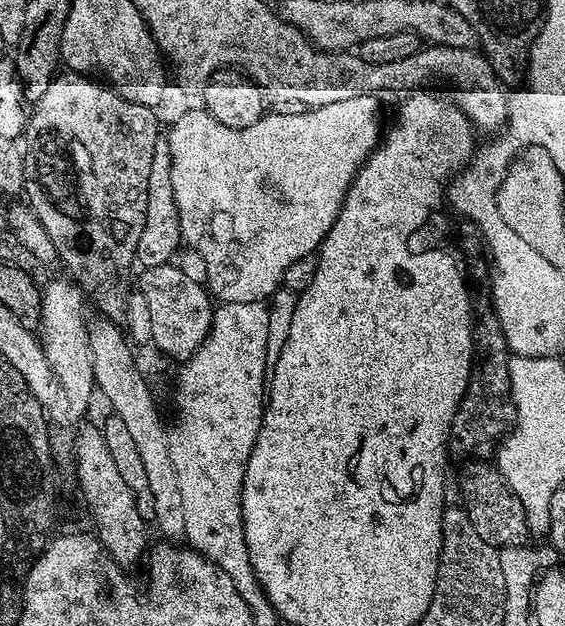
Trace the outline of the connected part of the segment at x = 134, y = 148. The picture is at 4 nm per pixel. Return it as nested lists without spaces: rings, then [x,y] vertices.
[[[73,71],[67,72],[65,74],[67,77],[61,77],[61,75],[55,76],[44,91],[42,98],[36,101],[36,107],[38,110],[31,112],[28,117],[28,124],[24,130],[25,136],[28,138],[30,136],[30,150],[27,148],[24,153],[25,163],[26,163],[26,179],[24,182],[24,197],[28,202],[31,209],[34,210],[34,214],[40,219],[42,226],[46,231],[48,231],[48,237],[52,239],[52,243],[58,251],[58,256],[64,262],[66,260],[66,265],[75,273],[73,276],[78,277],[90,277],[90,281],[95,285],[96,288],[102,289],[105,285],[110,285],[118,277],[118,272],[121,269],[126,269],[134,261],[134,252],[143,244],[140,239],[140,231],[144,231],[144,215],[146,214],[146,208],[148,207],[148,174],[152,171],[152,155],[154,154],[154,148],[160,144],[160,137],[158,137],[158,113],[155,110],[144,107],[140,103],[132,103],[128,99],[124,99],[120,94],[114,92],[113,88],[107,87],[105,84],[99,83],[97,80],[91,79],[85,75],[79,75]]]

